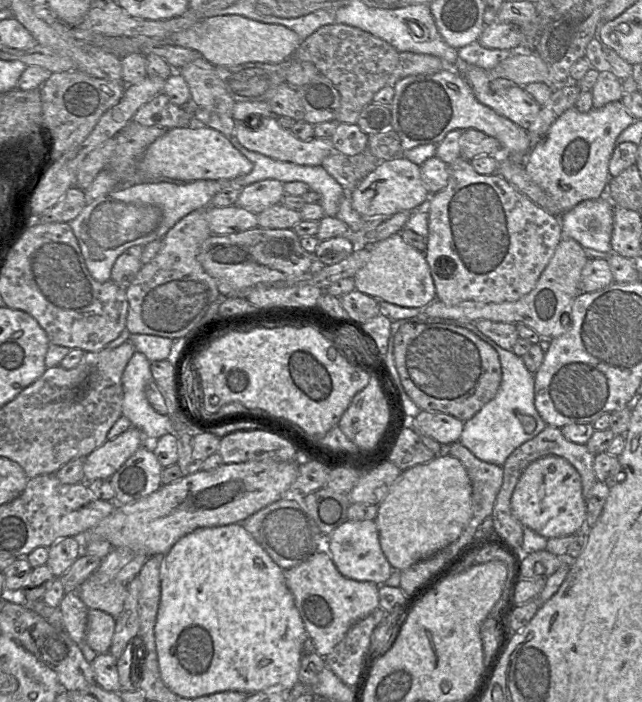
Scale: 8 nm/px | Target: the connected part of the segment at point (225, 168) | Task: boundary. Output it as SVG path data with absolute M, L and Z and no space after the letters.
M200 124L168 129L148 146L138 162L138 170L145 174L184 182L233 179L252 169L252 162L231 144L229 137Z

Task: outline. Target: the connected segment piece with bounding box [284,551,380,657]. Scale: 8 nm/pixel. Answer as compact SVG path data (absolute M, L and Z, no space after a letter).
M317 551L300 565L284 570L284 576L307 635L322 657L333 650L355 623L380 607L378 584L344 577L325 551Z

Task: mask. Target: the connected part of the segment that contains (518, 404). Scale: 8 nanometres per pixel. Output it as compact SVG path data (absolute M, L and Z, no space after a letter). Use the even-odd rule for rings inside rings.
M474 322L462 323L455 326L463 327L495 349L499 355L502 380L495 396L485 404L471 419L464 422L464 428L459 442L481 461L503 466L507 457L520 445L536 437L547 424L539 415L534 403L534 374L525 366L522 357L511 350L505 350L491 338L475 327ZM518 414L526 414L535 419L535 429L527 433L524 431Z

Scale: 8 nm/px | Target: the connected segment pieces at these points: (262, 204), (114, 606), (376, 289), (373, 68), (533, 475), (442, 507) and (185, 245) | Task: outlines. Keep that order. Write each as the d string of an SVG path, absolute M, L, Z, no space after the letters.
M266 179L243 188L235 205L257 215L275 204L280 204L284 195L282 182Z
M87 578L77 590L88 609L102 610L117 618L123 610L127 587L119 582L96 584Z
M399 233L370 246L370 259L353 277L355 289L378 301L407 308L427 307L436 299L435 286L423 252L407 244Z
M332 24L321 27L304 41L293 54L294 59L311 62L319 73L328 78L340 94L340 109L335 119L337 123L356 124L364 107L372 103L373 96L386 86L394 86L399 80L397 64L400 53L390 44L358 28Z
M548 455L531 462L522 472L510 500L513 516L523 527L546 539L574 535L586 518L581 477L564 458Z
M436 455L428 463L402 471L391 485L386 498L378 505L378 514L375 519L382 551L391 566L404 571L454 542L471 517L471 494L472 487L468 473L462 463L453 456Z
M207 208L189 213L165 234L159 252L149 263L142 265L126 289L128 315L125 330L130 334L179 339L201 323L212 304L220 303L223 298L216 281L198 261L200 247L210 235Z

